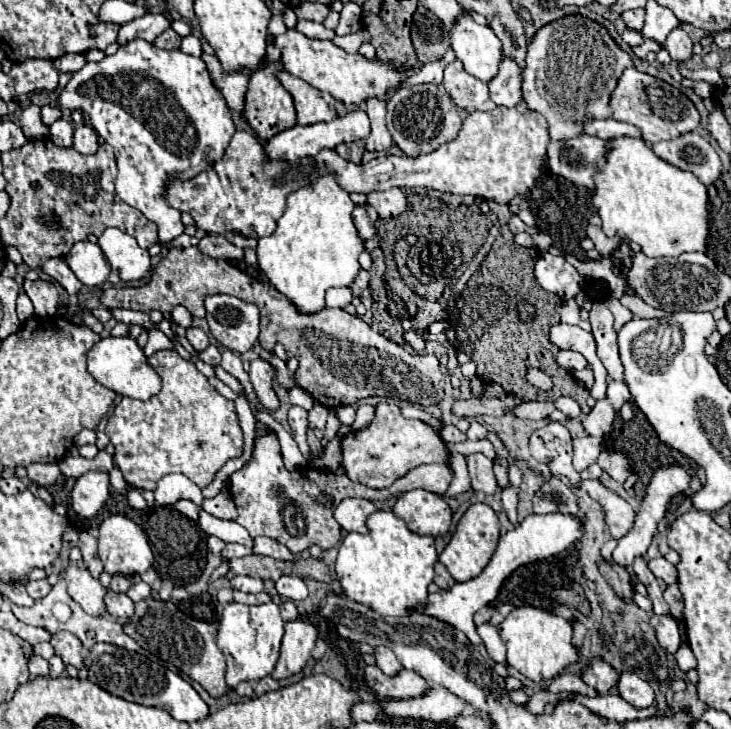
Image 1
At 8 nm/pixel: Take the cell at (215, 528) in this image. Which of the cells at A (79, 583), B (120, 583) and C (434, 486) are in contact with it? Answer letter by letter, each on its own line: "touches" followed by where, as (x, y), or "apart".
A: apart
B: apart
C: touches (245, 528)

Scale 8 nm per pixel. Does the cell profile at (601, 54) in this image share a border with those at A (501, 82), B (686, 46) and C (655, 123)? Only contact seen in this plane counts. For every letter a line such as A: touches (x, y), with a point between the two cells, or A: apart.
A: touches (521, 85)
B: apart
C: touches (614, 89)

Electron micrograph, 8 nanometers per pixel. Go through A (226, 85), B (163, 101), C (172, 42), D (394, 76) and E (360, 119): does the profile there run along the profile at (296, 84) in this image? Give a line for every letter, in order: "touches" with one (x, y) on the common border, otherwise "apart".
A: apart
B: apart
C: apart
D: touches (309, 84)
E: touches (316, 122)

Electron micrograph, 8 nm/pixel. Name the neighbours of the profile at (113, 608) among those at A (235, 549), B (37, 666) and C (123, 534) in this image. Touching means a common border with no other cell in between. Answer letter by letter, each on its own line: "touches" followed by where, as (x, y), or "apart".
A: apart
B: apart
C: apart

